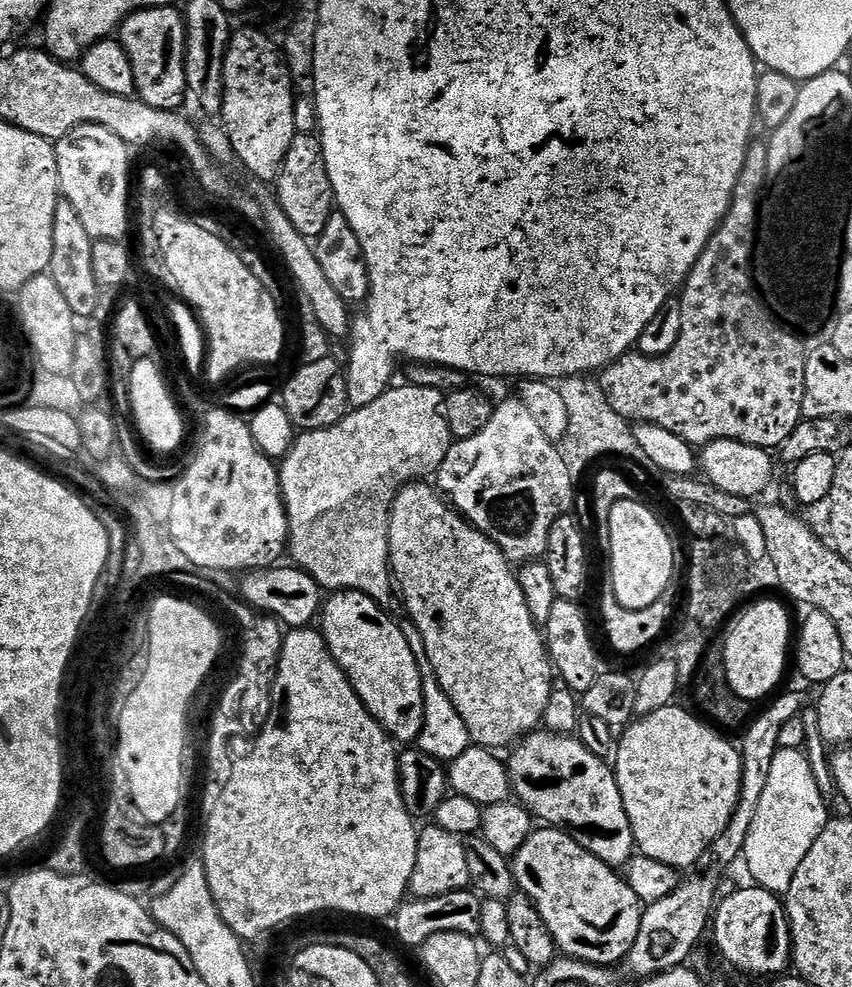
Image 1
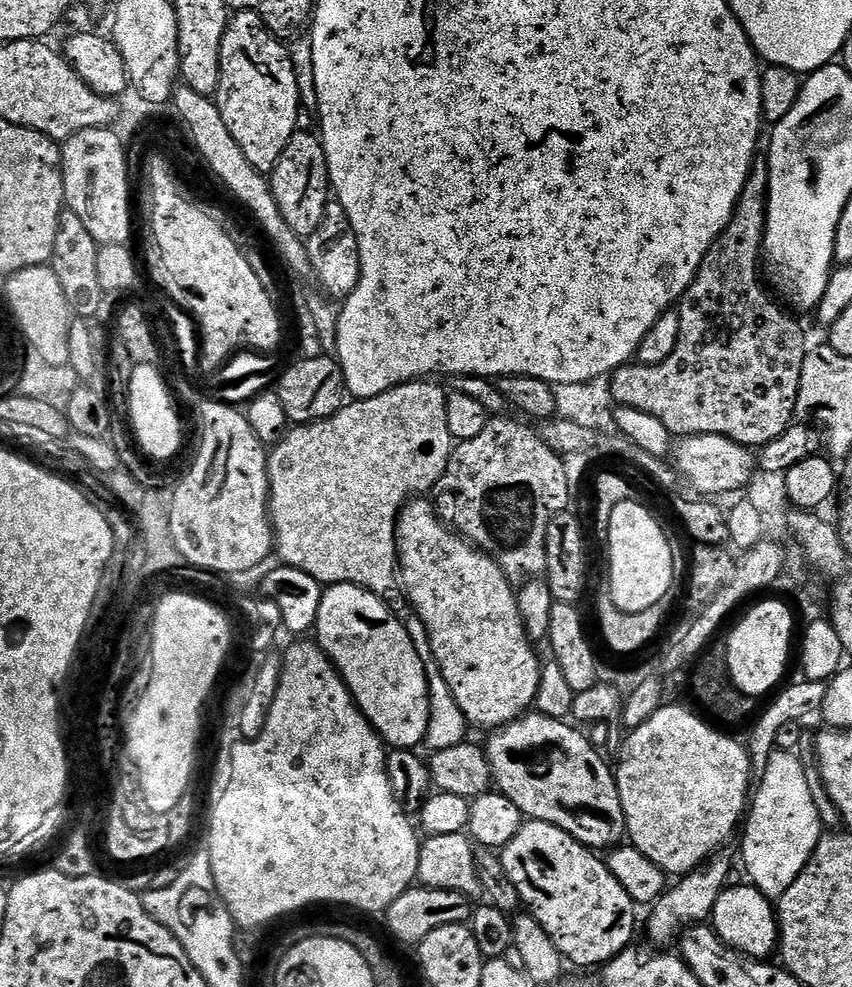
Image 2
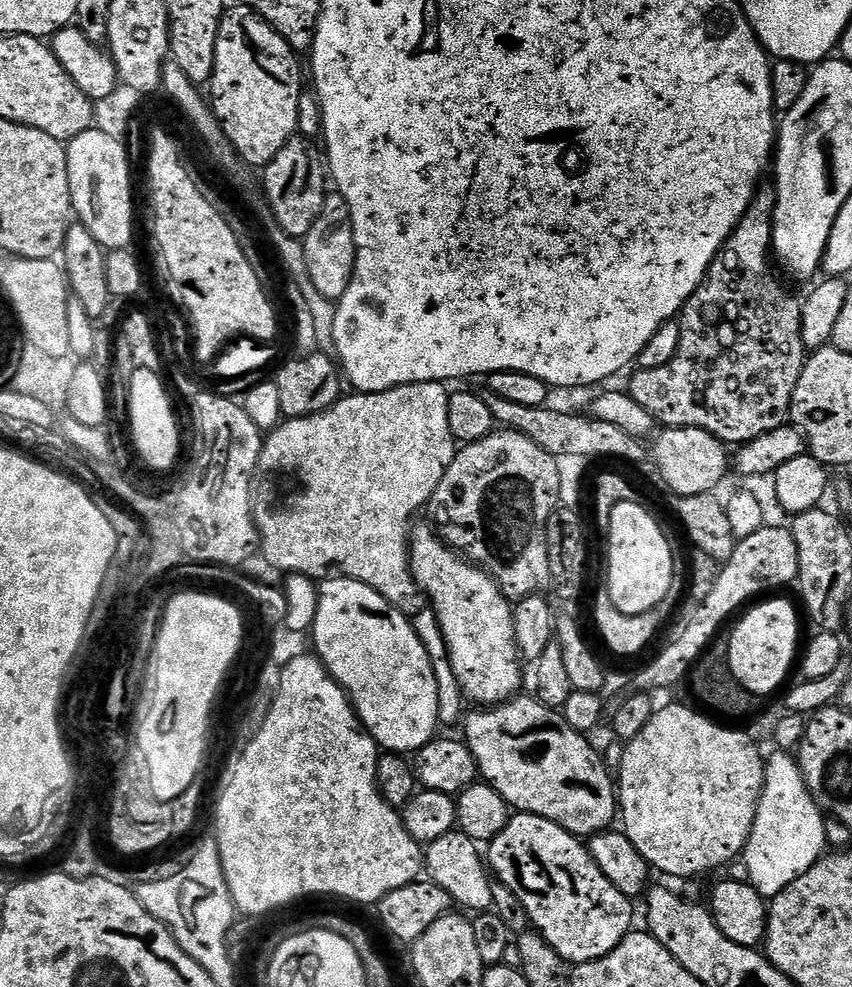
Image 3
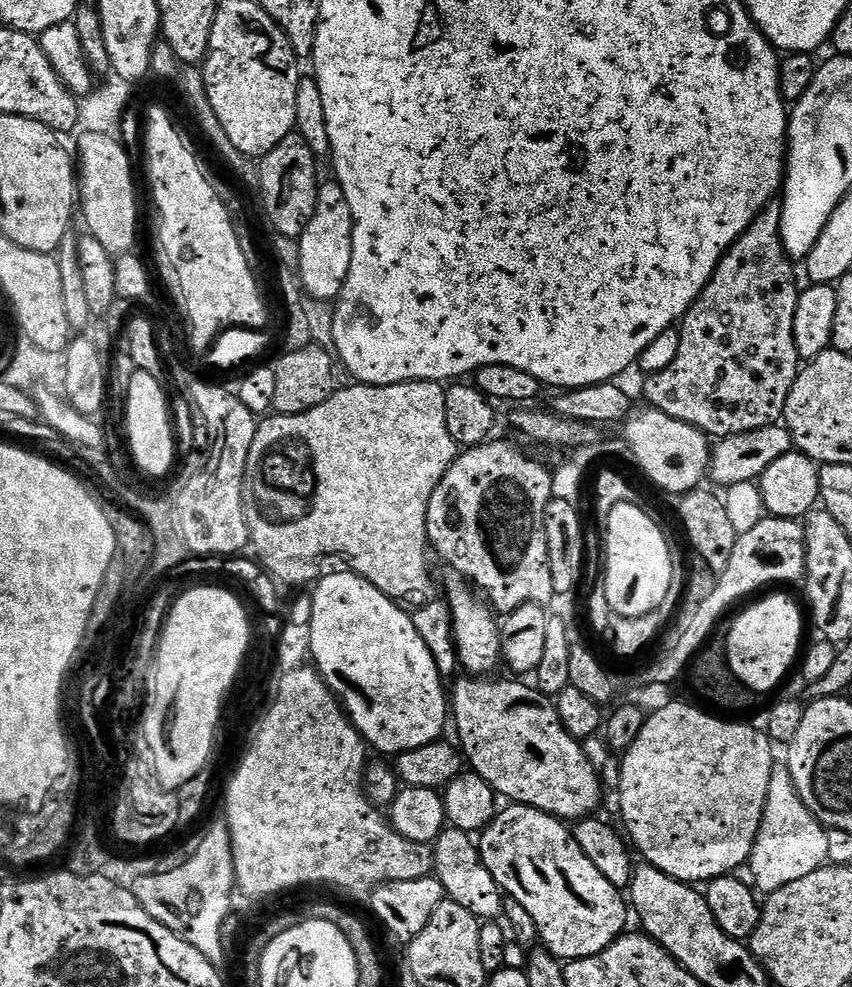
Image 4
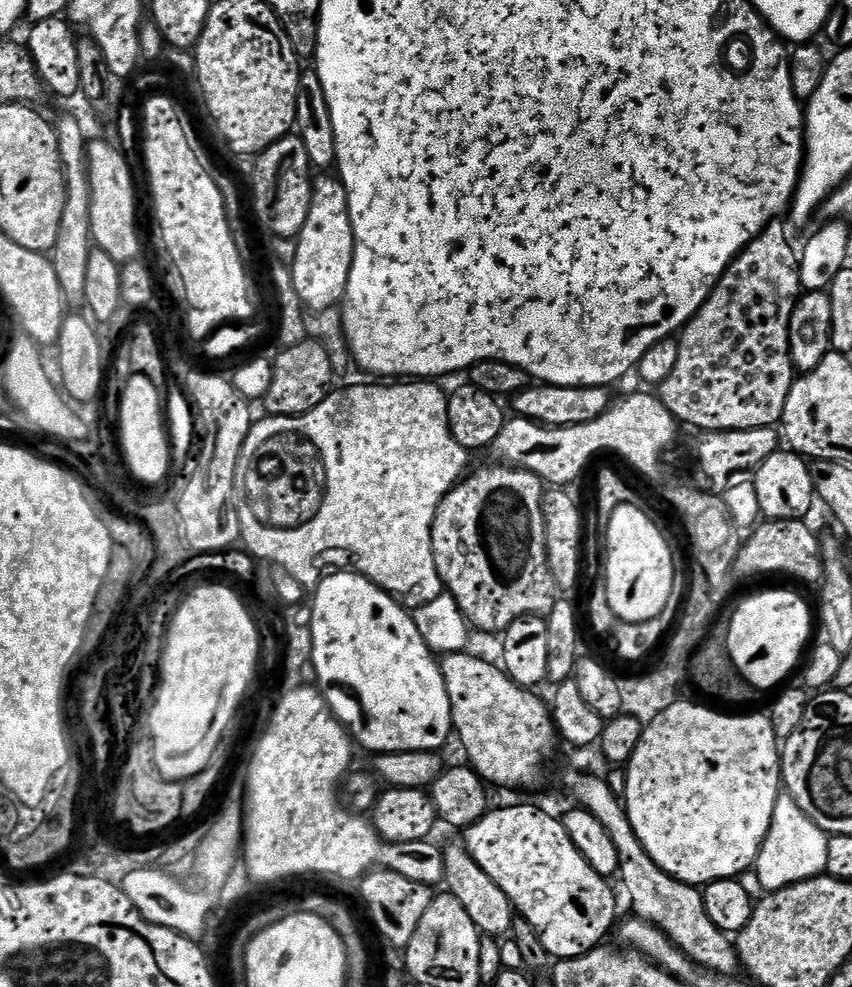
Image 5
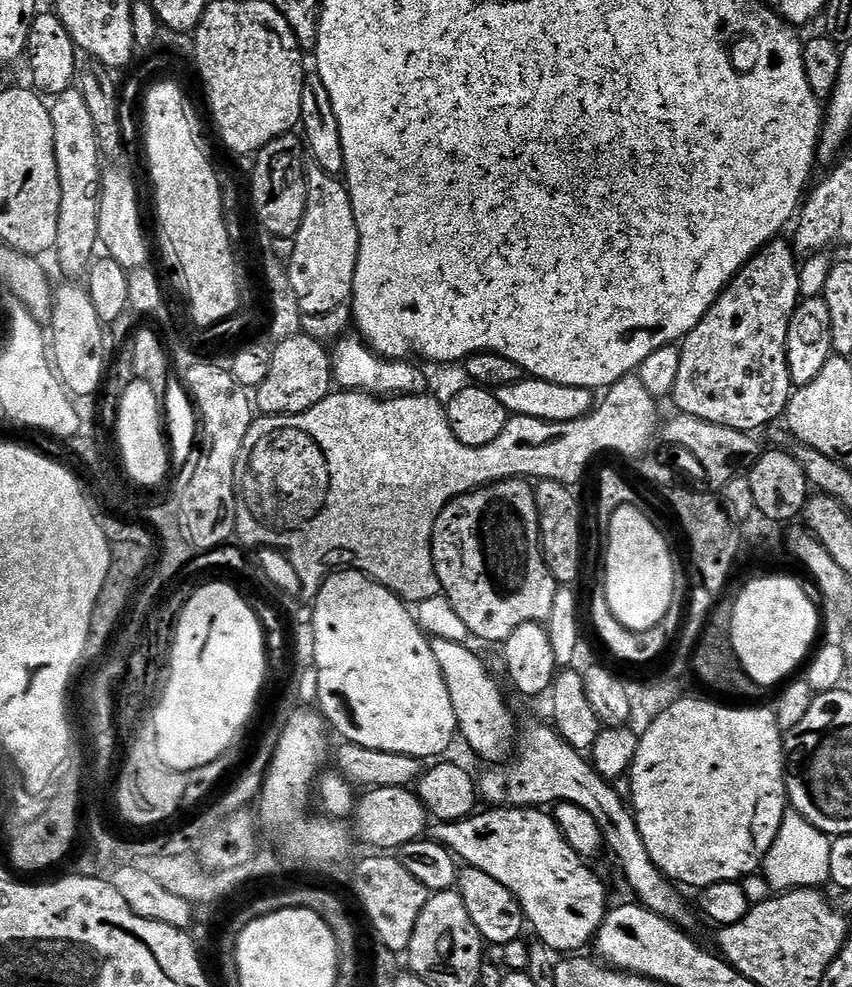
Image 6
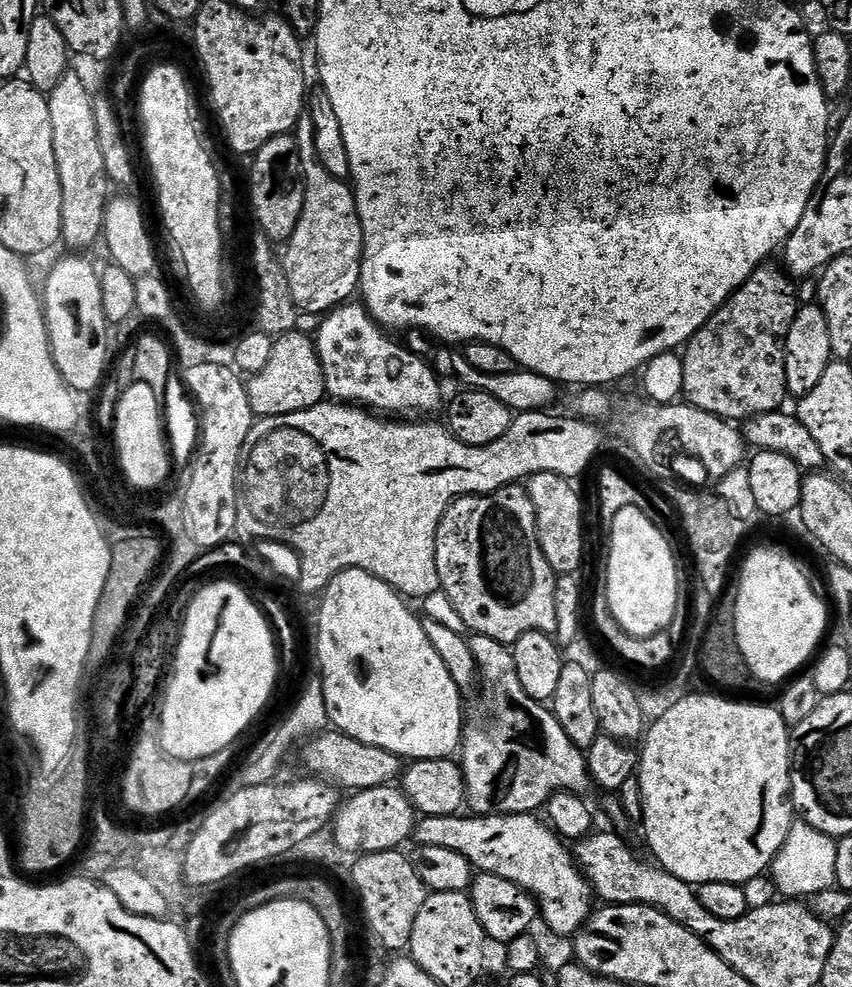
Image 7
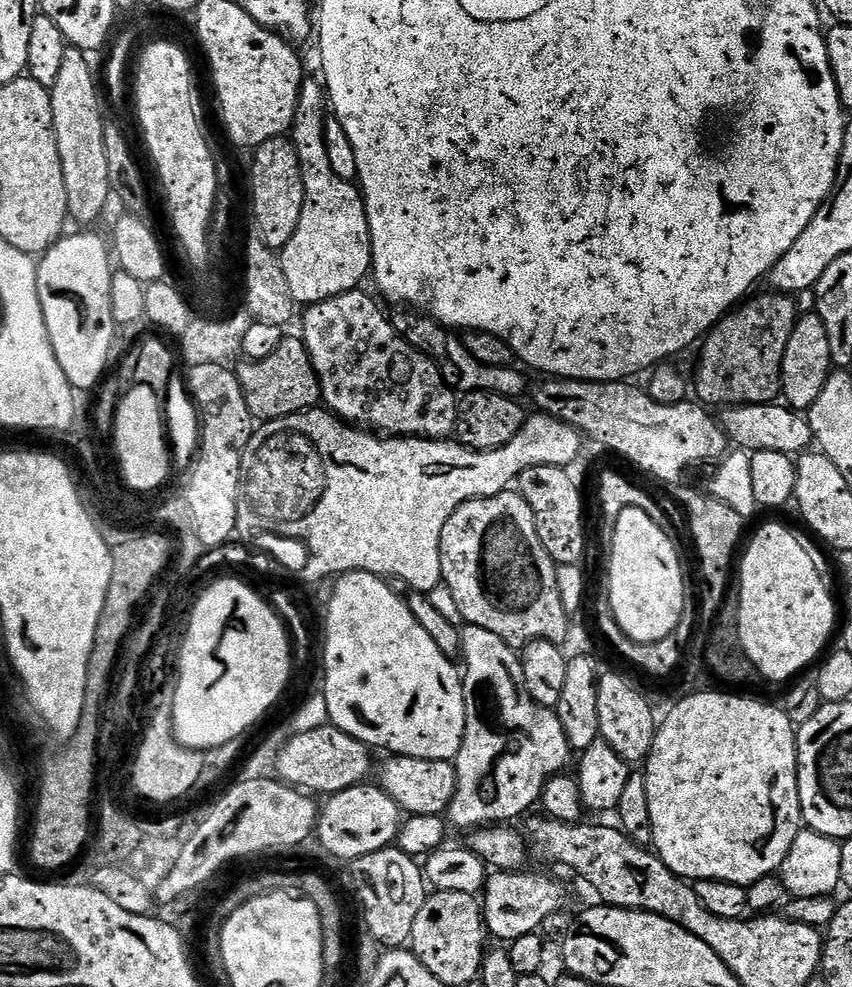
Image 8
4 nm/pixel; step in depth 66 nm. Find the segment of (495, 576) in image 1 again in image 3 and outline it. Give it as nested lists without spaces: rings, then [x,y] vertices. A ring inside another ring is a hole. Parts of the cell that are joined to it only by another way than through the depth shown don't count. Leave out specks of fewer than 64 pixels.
[[[417,523],[410,533],[408,564],[436,616],[460,694],[476,706],[503,704],[521,691],[520,683],[524,680],[520,669],[522,657],[514,638],[513,605],[504,597],[495,578],[448,547],[435,527],[425,524]]]

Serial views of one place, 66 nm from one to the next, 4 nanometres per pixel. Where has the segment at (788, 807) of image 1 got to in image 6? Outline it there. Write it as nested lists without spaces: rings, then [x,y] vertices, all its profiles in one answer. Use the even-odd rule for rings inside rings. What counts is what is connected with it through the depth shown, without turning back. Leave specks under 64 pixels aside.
[[[789,811],[778,830],[778,838],[774,838],[774,846],[770,846],[766,854],[762,875],[777,893],[790,892],[793,888],[820,888],[824,883],[827,885],[830,880],[831,844],[827,832],[815,828],[799,812]]]

